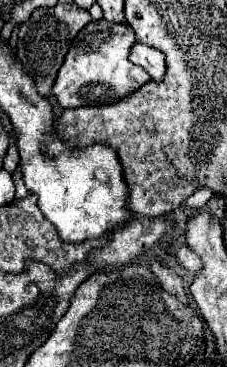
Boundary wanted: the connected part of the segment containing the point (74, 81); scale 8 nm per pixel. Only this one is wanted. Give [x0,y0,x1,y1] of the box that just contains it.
[52,20,150,108]

